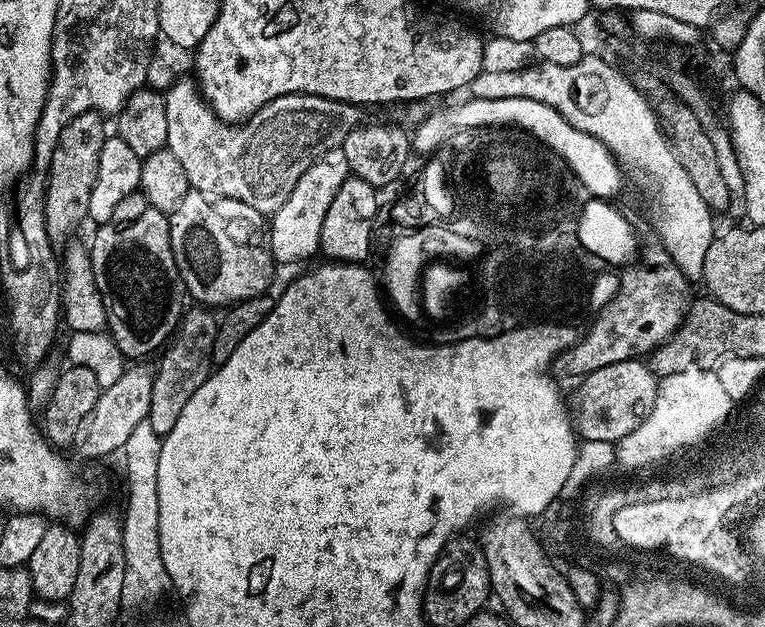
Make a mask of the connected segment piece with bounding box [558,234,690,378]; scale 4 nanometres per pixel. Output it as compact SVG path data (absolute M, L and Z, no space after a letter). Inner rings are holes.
M656 234L646 237L645 240L643 237L638 248L638 260L645 264L645 268L625 267L620 289L617 287L612 293L611 300L595 313L596 321L589 326L588 333L585 336L583 333L568 351L560 353L558 364L561 364L570 375L576 376L575 378L586 377L594 370L602 370L602 366L610 366L610 362L647 357L680 329L680 323L684 320L690 303L690 281L687 275L678 270L678 266L670 258L667 247Z

